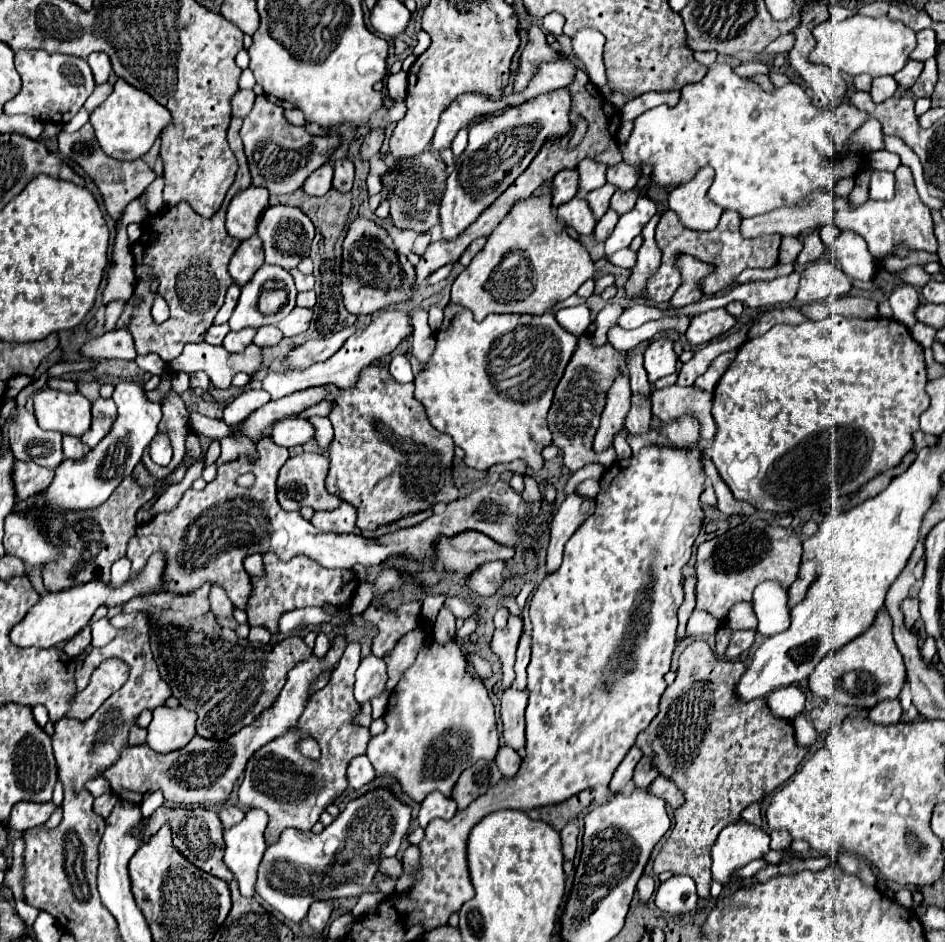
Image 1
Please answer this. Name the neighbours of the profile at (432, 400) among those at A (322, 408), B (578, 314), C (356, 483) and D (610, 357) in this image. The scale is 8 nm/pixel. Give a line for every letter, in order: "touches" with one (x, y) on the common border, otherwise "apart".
A: apart
B: touches (564, 327)
C: touches (427, 419)
D: touches (554, 392)

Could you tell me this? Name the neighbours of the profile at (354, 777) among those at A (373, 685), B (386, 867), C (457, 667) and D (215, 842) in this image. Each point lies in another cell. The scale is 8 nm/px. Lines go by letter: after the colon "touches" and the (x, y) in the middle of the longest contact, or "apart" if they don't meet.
A: apart
B: apart
C: touches (371, 765)
D: apart

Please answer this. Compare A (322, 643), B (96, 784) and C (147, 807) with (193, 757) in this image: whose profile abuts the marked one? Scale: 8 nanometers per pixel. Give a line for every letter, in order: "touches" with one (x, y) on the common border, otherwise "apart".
A: touches (326, 652)
B: touches (108, 782)
C: touches (161, 792)

